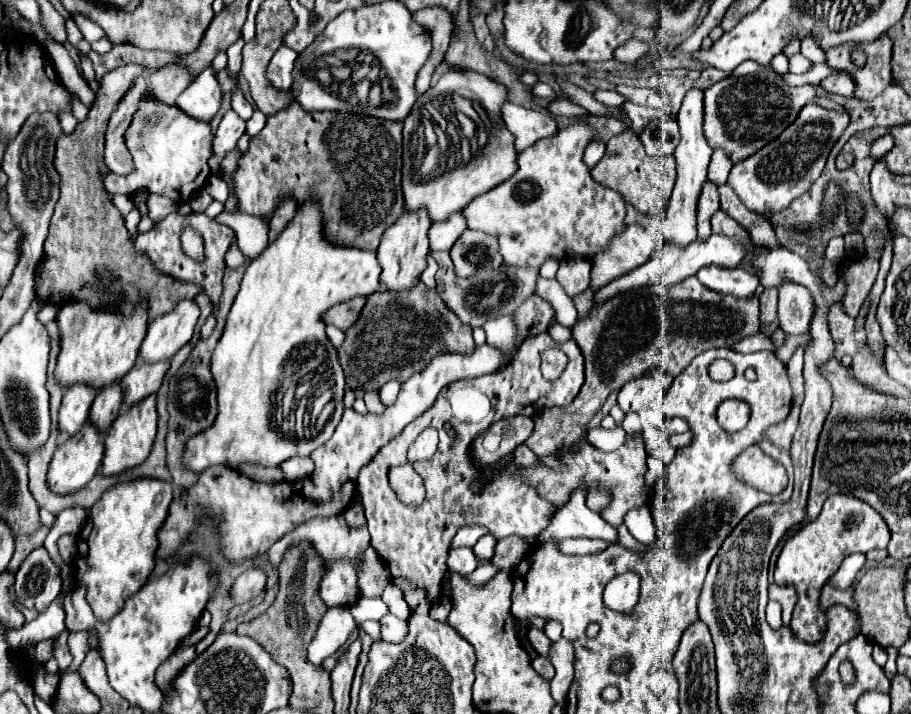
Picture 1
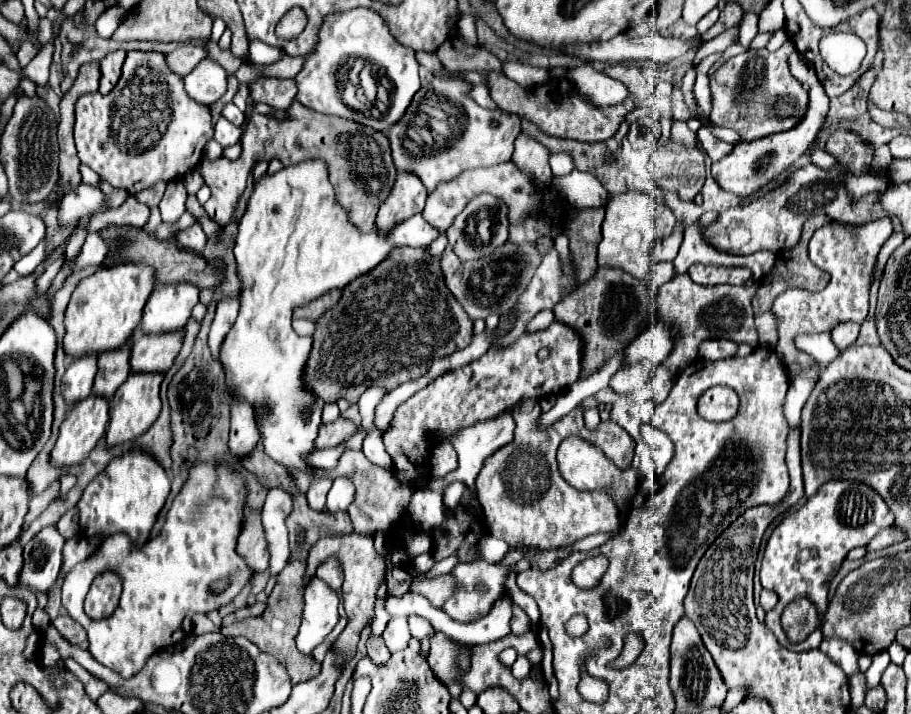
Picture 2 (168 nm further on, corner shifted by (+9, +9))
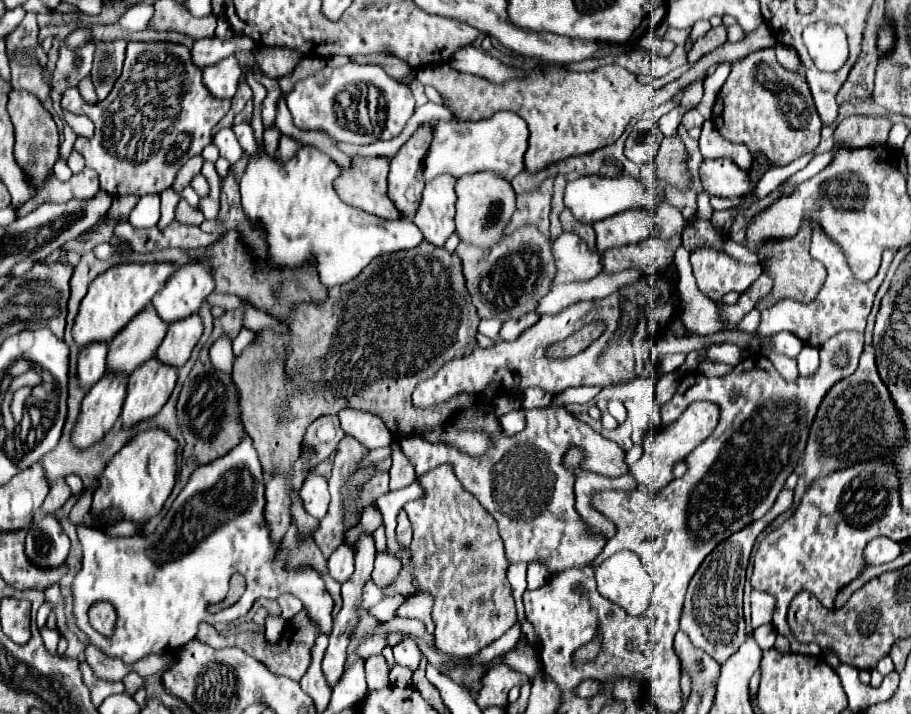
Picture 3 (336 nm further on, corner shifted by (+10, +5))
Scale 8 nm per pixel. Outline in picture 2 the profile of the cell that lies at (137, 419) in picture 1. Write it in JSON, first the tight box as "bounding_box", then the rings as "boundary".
{"bounding_box":[105,373,163,447],"boundary":[[[131,373],[127,381],[117,389],[117,393],[111,399],[111,409],[109,409],[109,425],[107,425],[107,435],[105,441],[109,447],[125,443],[147,431],[155,419],[161,413],[161,399],[159,399],[159,387],[163,381],[163,373]]]}

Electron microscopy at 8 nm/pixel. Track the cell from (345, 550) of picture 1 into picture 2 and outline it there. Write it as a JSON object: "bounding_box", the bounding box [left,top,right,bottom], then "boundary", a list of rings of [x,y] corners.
{"bounding_box":[323,557,343,591],"boundary":[[[327,557],[323,561],[323,581],[335,591],[341,589],[341,585],[343,585],[343,567],[341,567],[341,561],[337,557]]]}

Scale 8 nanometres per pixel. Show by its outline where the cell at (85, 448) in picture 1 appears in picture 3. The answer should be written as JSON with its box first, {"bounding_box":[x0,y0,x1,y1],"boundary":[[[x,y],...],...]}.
{"bounding_box":[72,373,126,449],"boundary":[[[106,373],[84,397],[78,423],[72,431],[72,443],[78,449],[92,447],[106,435],[122,411],[126,395],[126,379],[122,375]]]}

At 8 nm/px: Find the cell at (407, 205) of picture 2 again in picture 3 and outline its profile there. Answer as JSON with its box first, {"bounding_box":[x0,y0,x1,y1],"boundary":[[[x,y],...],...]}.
{"bounding_box":[388,125,432,217],"boundary":[[[432,125],[418,127],[416,133],[402,145],[402,149],[390,161],[388,197],[402,217],[414,217],[418,203],[422,201],[424,177],[422,165],[432,141]]]}

